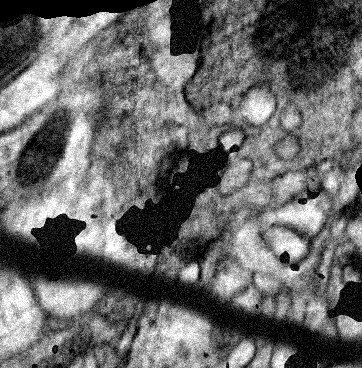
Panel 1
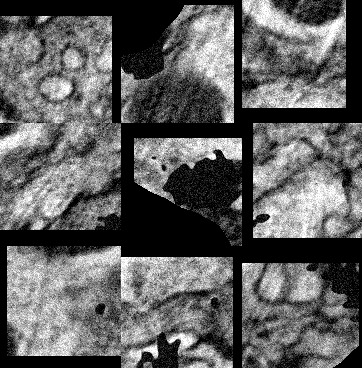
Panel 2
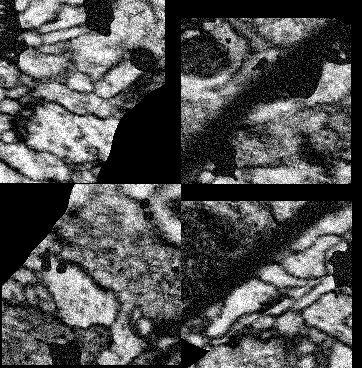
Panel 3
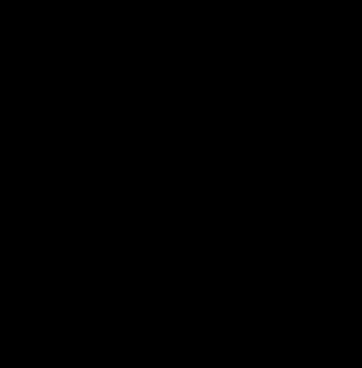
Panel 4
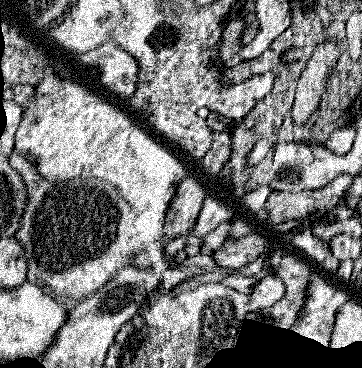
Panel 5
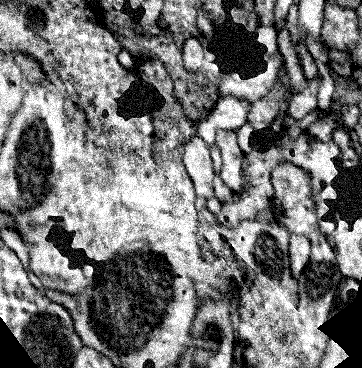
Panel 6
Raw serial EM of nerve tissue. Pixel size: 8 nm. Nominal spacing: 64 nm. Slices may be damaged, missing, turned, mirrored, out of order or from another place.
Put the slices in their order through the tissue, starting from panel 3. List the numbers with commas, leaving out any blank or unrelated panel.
3, 1, 2, 6, 5

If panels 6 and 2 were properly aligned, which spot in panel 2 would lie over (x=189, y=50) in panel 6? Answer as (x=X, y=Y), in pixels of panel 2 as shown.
(x=60, y=85)

